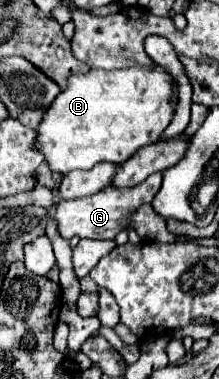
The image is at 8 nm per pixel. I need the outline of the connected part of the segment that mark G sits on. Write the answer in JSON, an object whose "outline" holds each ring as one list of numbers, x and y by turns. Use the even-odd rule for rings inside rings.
{"outline":[[155,173,135,187,127,187,127,189,119,189,119,191,115,191,115,187,105,187,103,191,99,191,91,197,59,201,57,211,55,211,57,231,63,239,71,239,75,235,81,239,115,239,115,235,127,227,129,215,133,215,139,205,151,203,151,199,159,191,159,187,161,187,161,173]]}

